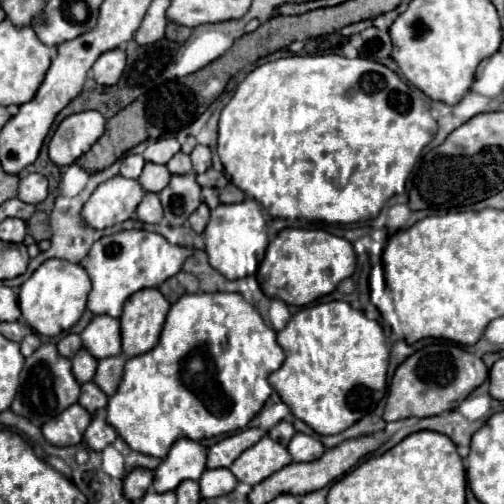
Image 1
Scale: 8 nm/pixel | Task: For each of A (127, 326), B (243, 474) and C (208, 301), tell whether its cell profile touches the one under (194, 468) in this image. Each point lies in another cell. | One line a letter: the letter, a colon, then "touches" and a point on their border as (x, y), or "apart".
A: apart
B: apart
C: touches (177, 440)

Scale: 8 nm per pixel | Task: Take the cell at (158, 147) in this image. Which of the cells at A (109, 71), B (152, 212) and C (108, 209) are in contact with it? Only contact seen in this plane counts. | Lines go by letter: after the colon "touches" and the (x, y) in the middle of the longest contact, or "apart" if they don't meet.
A: apart
B: apart
C: apart

